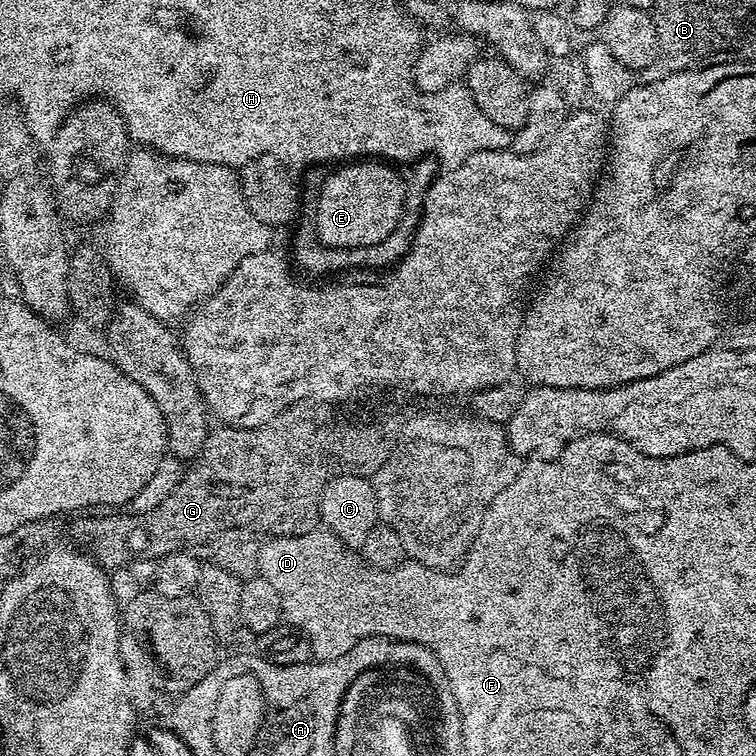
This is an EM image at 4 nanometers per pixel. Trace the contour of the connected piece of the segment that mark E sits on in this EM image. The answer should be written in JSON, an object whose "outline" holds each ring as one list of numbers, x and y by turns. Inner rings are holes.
{"outline":[[348,162,337,168,340,169,321,184,320,195,316,197,316,233,320,235,320,243,328,250,343,250,360,249,362,246,374,246,374,242,382,242,382,238,398,226,398,218,406,207,405,181,400,181,399,174,392,169,395,167,384,162]]}

